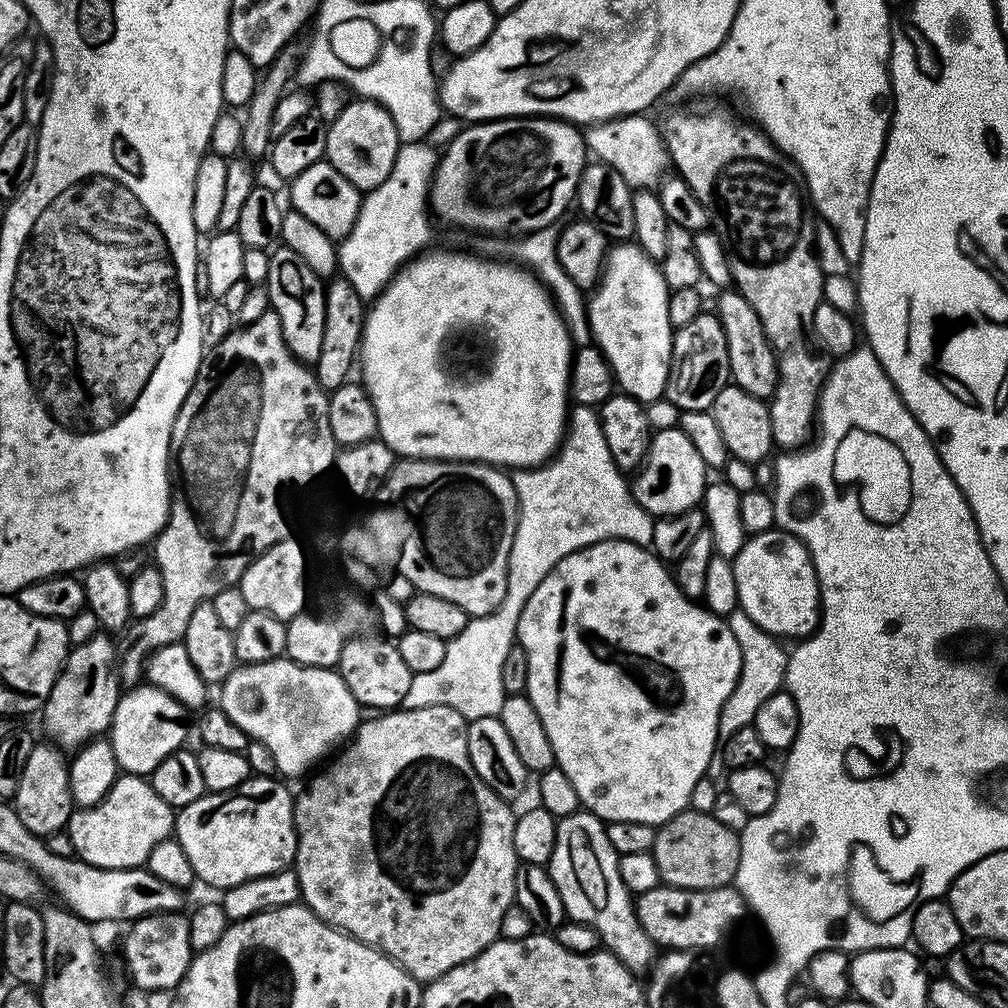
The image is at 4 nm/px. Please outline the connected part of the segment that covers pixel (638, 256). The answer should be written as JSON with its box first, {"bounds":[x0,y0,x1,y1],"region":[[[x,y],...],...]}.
{"bounds":[587,242,672,406],"region":[[[620,242],[609,251],[604,270],[587,301],[592,340],[608,359],[617,385],[624,384],[623,391],[647,406],[661,399],[668,391],[668,379],[672,374],[672,333],[668,297],[670,289],[664,280],[661,265],[652,260],[635,242]]]}

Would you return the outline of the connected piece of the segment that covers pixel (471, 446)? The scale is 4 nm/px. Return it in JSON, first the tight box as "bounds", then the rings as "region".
{"bounds":[358,251,574,470],"region":[[[425,251],[423,254],[417,255],[408,261],[393,275],[392,279],[384,285],[382,291],[371,301],[370,307],[367,309],[364,324],[363,335],[360,337],[360,345],[358,351],[358,372],[364,375],[362,385],[368,392],[369,398],[376,411],[376,426],[378,429],[379,439],[385,444],[392,447],[393,452],[400,458],[411,458],[413,460],[475,460],[481,464],[491,464],[499,466],[504,470],[515,470],[517,468],[539,468],[541,464],[548,463],[553,456],[560,450],[566,435],[566,429],[570,419],[570,377],[574,371],[574,341],[572,333],[569,331],[569,323],[553,299],[553,295],[548,288],[527,267],[521,266],[519,263],[503,264],[500,260],[483,260],[480,256],[463,256],[460,252],[432,252]]]}

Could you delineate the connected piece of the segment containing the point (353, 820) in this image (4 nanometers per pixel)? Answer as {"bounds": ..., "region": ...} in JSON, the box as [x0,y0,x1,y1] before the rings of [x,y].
{"bounds":[292,704,518,982],"region":[[[445,704],[438,706],[422,706],[421,708],[404,708],[403,710],[384,710],[381,716],[372,716],[361,719],[357,724],[355,732],[352,733],[350,739],[343,745],[344,753],[329,766],[325,772],[320,772],[304,789],[301,790],[300,796],[295,797],[292,813],[294,814],[294,826],[296,827],[296,859],[294,861],[294,871],[298,878],[298,886],[300,887],[300,900],[305,908],[310,909],[318,919],[326,922],[331,928],[338,928],[341,932],[347,932],[353,936],[355,940],[361,940],[363,944],[368,944],[372,948],[376,948],[380,952],[384,952],[391,960],[401,964],[415,980],[421,982],[431,982],[437,980],[442,974],[446,974],[450,970],[454,970],[454,966],[458,966],[462,962],[466,962],[470,958],[474,958],[482,950],[486,950],[490,945],[498,939],[500,935],[500,923],[502,922],[502,914],[506,914],[508,908],[513,907],[516,898],[516,870],[518,867],[518,857],[516,855],[516,822],[517,813],[512,813],[512,808],[503,800],[501,793],[497,790],[486,786],[486,782],[482,782],[482,778],[478,778],[478,774],[474,770],[474,766],[470,762],[470,754],[466,750],[466,734],[468,733],[468,721],[462,714],[458,714],[458,710],[454,710]]]}

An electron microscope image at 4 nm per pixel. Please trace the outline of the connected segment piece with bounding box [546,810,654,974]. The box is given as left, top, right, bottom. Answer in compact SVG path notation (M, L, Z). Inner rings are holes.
M577 810L574 814L557 819L554 850L546 867L562 898L567 919L569 921L577 920L580 924L589 924L590 927L596 928L601 942L604 943L601 945L613 956L617 956L633 973L640 974L644 967L645 971L653 963L654 945L636 916L633 893L628 890L622 874L619 872L620 858L621 856L614 850L614 846L610 846L605 821L593 812Z

